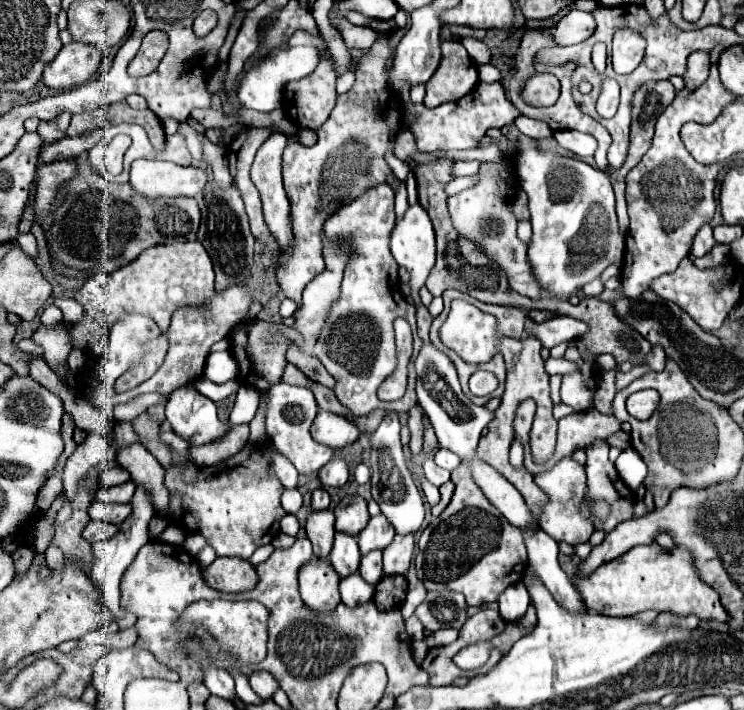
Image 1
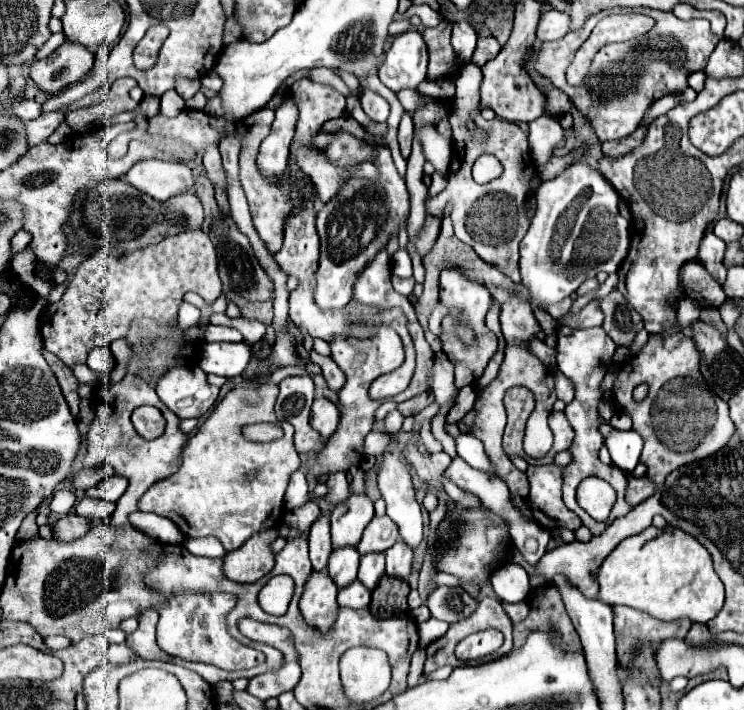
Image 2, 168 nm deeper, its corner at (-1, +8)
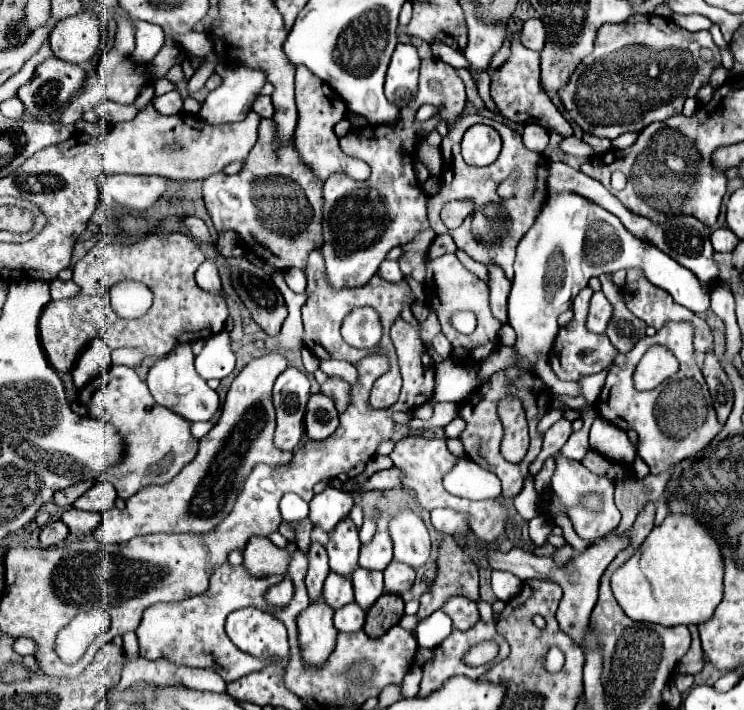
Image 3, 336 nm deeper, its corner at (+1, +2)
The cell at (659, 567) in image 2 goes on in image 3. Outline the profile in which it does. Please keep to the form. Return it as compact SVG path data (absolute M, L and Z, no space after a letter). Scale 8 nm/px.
M668 514L640 550L612 574L612 592L622 610L638 622L662 626L706 622L722 602L724 558L718 540L690 514Z

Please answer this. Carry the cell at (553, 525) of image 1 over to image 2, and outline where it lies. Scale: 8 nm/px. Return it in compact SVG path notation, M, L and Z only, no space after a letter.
M556 464L528 466L526 474L530 480L530 494L528 494L530 506L544 512L550 520L556 522L556 526L578 530L582 526L582 520L562 502L564 468Z

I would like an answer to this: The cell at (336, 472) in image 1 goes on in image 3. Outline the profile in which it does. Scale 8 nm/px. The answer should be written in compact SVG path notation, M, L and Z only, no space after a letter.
M328 486L322 494L316 494L310 500L310 522L320 526L324 532L330 532L350 510L352 510L352 494L340 488Z

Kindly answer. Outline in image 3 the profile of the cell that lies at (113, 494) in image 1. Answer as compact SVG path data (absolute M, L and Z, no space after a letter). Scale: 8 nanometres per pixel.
M100 480L96 482L84 496L80 496L72 506L78 510L86 510L86 512L104 512L108 508L112 508L116 502L116 490L110 482Z

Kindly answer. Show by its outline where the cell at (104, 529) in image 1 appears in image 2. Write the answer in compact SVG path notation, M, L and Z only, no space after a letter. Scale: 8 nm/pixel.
M66 516L62 520L58 520L58 524L54 526L54 538L56 540L74 540L74 538L80 538L84 536L88 530L92 528L92 522L82 518L82 516Z

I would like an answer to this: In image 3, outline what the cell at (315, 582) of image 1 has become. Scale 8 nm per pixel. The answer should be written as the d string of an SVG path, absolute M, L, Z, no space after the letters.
M320 598L310 604L298 618L298 642L300 654L310 668L322 668L328 654L336 646L336 628L332 624L334 612Z

